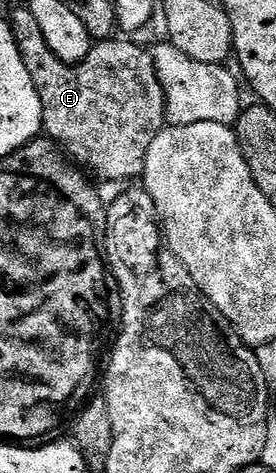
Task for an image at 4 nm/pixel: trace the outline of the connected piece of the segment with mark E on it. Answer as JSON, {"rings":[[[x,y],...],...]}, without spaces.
{"rings":[[[122,37],[95,42],[83,63],[65,63],[51,51],[42,49],[39,50],[38,63],[30,61],[26,64],[42,102],[42,125],[45,134],[53,139],[75,164],[81,165],[87,172],[95,171],[99,175],[97,178],[102,181],[137,180],[146,164],[152,141],[156,141],[156,137],[167,126],[164,89],[160,85],[160,77],[156,75],[156,65],[152,65],[149,50],[145,46],[137,47],[134,43],[125,43],[118,38]]]}

